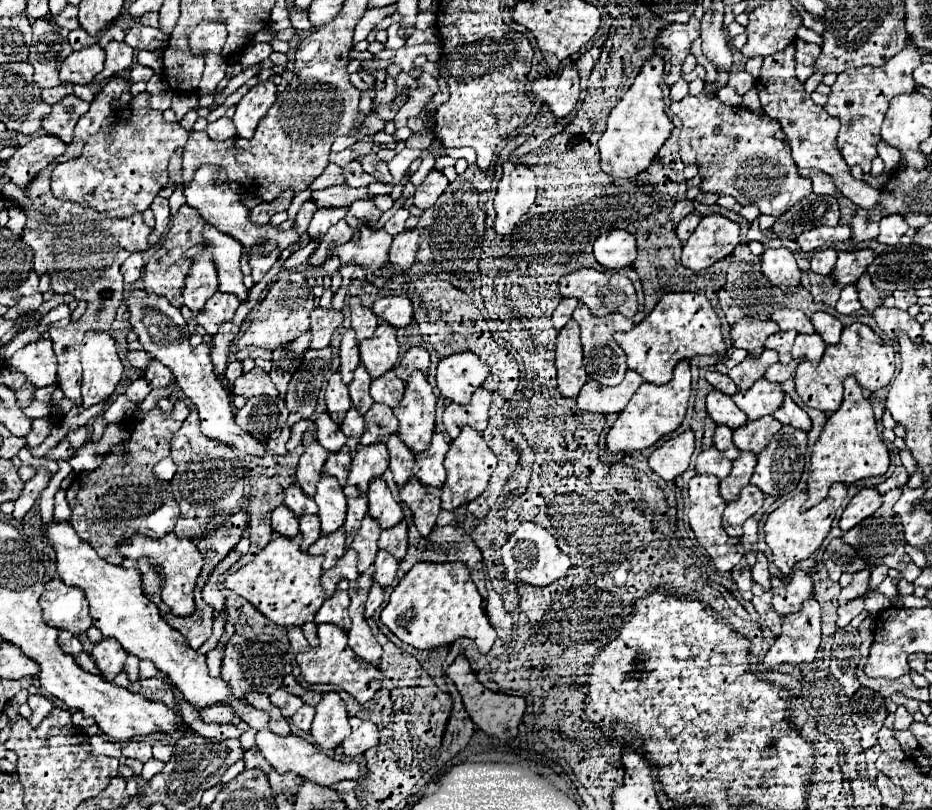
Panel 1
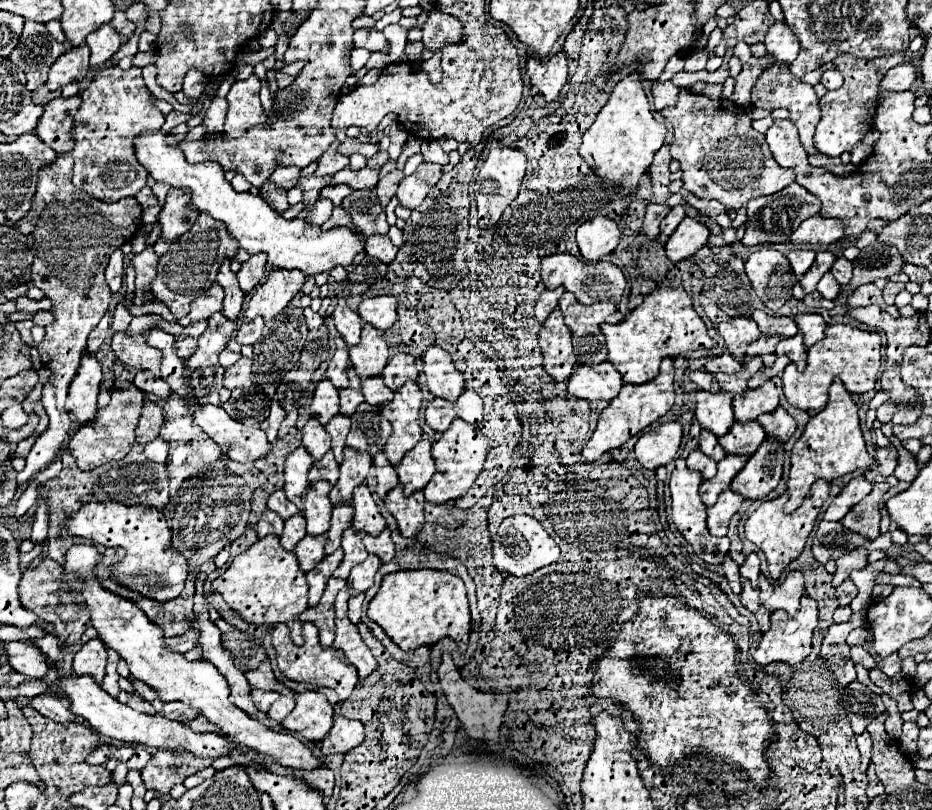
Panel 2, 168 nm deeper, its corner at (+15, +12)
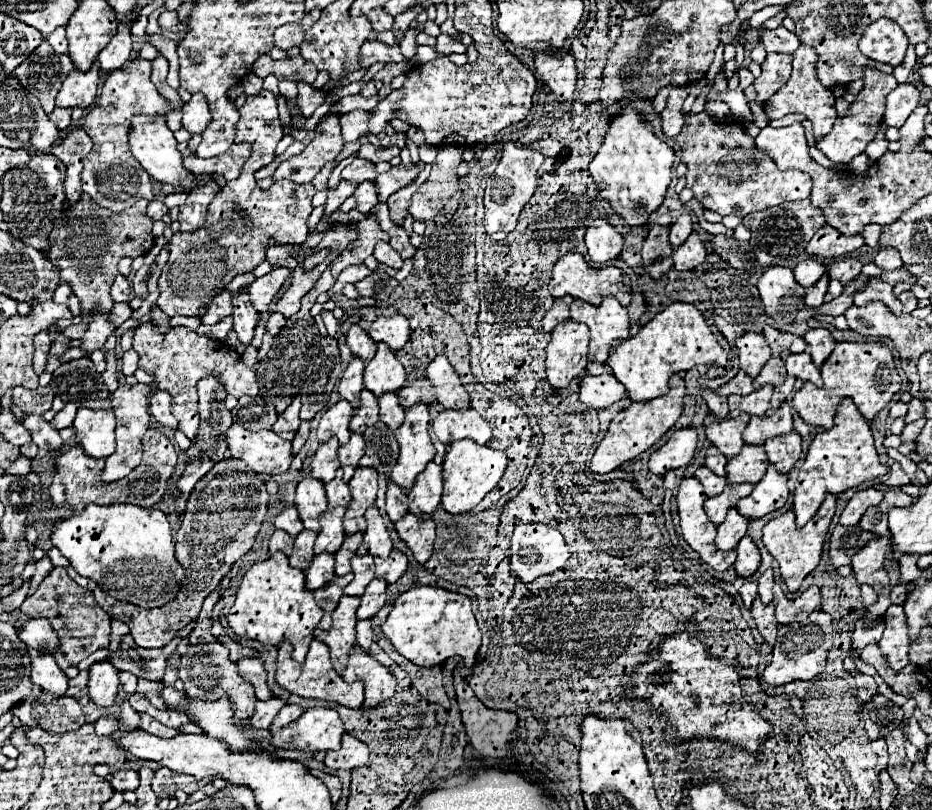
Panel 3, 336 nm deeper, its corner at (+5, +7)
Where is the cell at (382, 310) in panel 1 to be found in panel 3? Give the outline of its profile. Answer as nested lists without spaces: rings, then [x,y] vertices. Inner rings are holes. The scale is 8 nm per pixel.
[[[403,315],[377,317],[369,329],[369,337],[375,343],[385,343],[391,351],[399,351],[409,341],[409,321]]]

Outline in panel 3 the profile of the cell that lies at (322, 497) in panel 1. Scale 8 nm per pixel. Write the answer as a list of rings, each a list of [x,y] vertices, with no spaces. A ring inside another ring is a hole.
[[[333,507],[329,509],[319,521],[321,521],[321,533],[315,541],[315,555],[319,553],[337,553],[345,533],[343,533],[343,507]]]

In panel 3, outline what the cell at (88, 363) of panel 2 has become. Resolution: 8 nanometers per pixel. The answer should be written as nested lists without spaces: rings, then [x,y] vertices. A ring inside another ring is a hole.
[[[79,409],[75,417],[75,437],[77,443],[83,447],[87,457],[105,459],[115,451],[115,415],[93,411],[93,409]]]

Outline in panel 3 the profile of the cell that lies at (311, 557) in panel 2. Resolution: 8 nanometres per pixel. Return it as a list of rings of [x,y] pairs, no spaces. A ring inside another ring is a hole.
[[[331,553],[315,555],[315,559],[313,559],[313,563],[311,563],[309,571],[307,571],[305,589],[309,589],[309,591],[317,591],[317,589],[329,585],[331,579],[335,579],[333,557],[331,557]]]

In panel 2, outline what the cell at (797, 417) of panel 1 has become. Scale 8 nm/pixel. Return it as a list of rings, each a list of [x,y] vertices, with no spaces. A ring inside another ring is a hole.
[[[779,406],[777,410],[773,410],[769,414],[761,414],[757,420],[769,436],[777,436],[781,442],[787,442],[793,436],[793,432],[797,430],[795,418],[783,406]]]

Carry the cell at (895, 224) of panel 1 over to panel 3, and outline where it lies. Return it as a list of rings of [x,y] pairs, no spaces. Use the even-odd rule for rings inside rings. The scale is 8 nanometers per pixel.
[[[883,249],[883,251],[877,251],[875,255],[875,261],[873,261],[877,267],[881,269],[897,269],[903,265],[899,253],[895,253],[893,249]]]

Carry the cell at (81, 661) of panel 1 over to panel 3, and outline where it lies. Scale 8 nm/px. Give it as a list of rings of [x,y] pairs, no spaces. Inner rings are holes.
[[[31,617],[23,623],[19,637],[25,641],[25,645],[29,645],[31,649],[39,649],[39,647],[51,647],[51,651],[57,647],[57,637],[53,633],[53,627],[47,619],[43,617]]]

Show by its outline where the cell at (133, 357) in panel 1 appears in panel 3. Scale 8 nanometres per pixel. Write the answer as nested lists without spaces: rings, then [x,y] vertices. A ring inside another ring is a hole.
[[[151,323],[137,327],[133,337],[133,349],[139,353],[139,367],[143,371],[155,377],[159,390],[164,390],[171,395],[171,413],[179,421],[179,429],[193,439],[200,424],[200,417],[197,412],[197,375],[215,375],[221,381],[228,394],[234,397],[251,395],[255,397],[259,393],[255,371],[245,367],[241,361],[241,355],[233,349],[227,348],[222,341],[213,340],[205,335],[197,335],[195,331],[187,327],[171,327],[167,335],[161,335],[155,331]],[[155,371],[155,373],[153,373]]]

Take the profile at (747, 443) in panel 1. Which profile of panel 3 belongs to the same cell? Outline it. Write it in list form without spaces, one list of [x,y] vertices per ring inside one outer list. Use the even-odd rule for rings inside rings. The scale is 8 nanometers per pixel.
[[[745,445],[739,457],[733,457],[727,463],[727,483],[741,485],[741,483],[759,483],[767,471],[767,455],[763,445]]]

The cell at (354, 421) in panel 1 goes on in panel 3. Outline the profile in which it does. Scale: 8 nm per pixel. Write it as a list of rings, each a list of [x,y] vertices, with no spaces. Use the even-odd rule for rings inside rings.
[[[357,433],[351,435],[351,439],[345,447],[339,447],[339,461],[341,461],[341,467],[343,467],[343,481],[345,483],[349,483],[349,479],[353,477],[353,473],[359,465],[359,459],[365,453],[363,449],[365,449],[365,441]]]

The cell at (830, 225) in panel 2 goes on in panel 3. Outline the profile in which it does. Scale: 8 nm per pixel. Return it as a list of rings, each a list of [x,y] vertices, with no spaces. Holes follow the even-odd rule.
[[[829,225],[821,227],[813,239],[807,245],[807,253],[809,255],[817,255],[817,257],[825,257],[825,259],[833,259],[833,257],[843,257],[855,249],[859,249],[863,245],[863,237],[861,235],[843,235],[837,229],[831,229]]]

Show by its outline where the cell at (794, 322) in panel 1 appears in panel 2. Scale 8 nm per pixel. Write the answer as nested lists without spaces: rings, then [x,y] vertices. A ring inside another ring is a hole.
[[[755,310],[751,318],[757,322],[763,336],[773,336],[773,334],[793,336],[793,334],[799,332],[797,324],[789,316],[771,316],[771,314],[763,312],[763,310]]]

